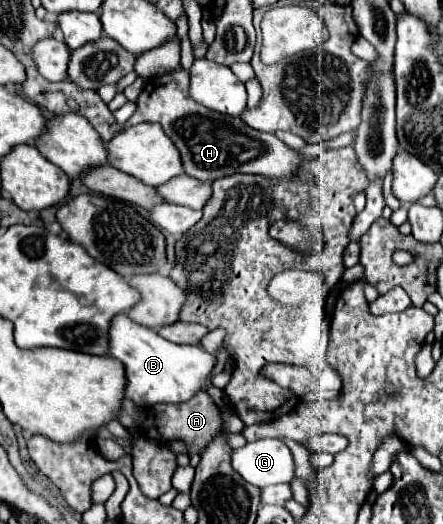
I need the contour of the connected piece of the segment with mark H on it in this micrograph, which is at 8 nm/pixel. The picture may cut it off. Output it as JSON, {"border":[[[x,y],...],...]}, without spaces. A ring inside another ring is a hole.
{"border":[[[181,67],[161,79],[153,77],[145,81],[143,91],[137,99],[137,111],[125,125],[129,127],[135,123],[159,123],[165,135],[179,149],[185,173],[199,181],[211,183],[215,179],[235,173],[289,177],[303,161],[297,151],[289,149],[273,133],[259,133],[255,129],[247,129],[241,117],[227,117],[195,103],[189,95],[189,73],[185,73]]]}

